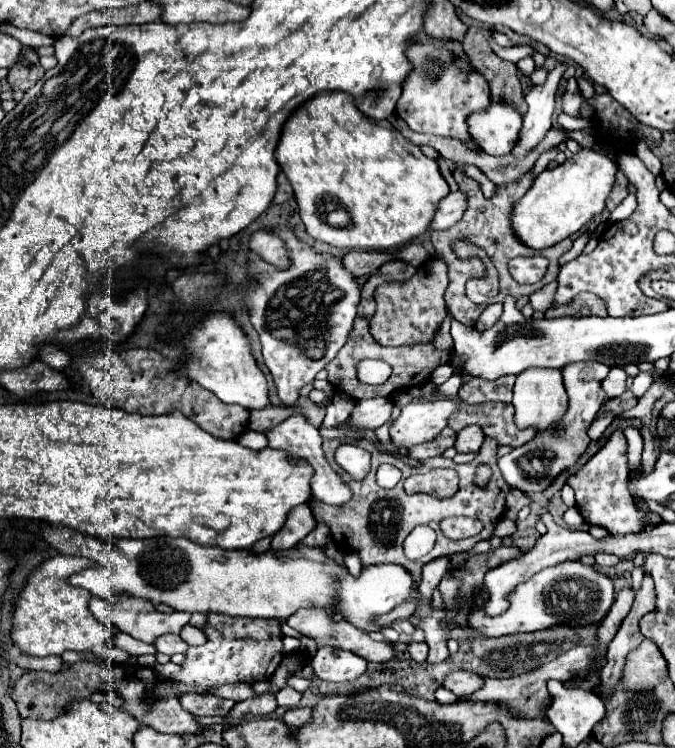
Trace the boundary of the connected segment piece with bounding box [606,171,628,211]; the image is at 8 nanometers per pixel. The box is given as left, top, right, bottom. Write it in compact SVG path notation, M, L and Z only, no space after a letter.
M618 171L618 185L614 185L614 189L612 189L612 193L608 195L608 199L606 199L606 209L608 211L612 211L626 195L628 195L628 179Z

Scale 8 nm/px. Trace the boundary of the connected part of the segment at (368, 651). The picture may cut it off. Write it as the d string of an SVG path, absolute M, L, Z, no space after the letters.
M308 607L308 609L300 609L298 613L294 613L292 617L288 617L286 621L292 629L308 635L308 637L314 637L318 641L318 645L332 645L332 647L340 647L340 649L346 649L346 651L352 651L360 657L364 657L366 661L370 663L384 663L384 661L390 661L394 657L398 657L396 653L396 647L394 643L386 643L386 641L376 641L370 633L350 625L348 621L342 621L342 623L332 623L328 619L328 613L326 609L314 609L314 607Z

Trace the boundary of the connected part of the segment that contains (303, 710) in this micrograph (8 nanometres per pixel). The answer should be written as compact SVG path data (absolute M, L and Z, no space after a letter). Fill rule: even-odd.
M296 707L296 709L290 709L284 713L284 723L290 725L290 729L298 731L300 727L304 727L312 717L312 709L310 707Z

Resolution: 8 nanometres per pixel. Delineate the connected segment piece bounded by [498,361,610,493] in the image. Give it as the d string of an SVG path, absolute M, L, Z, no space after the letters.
M580 361L580 363L562 367L564 387L570 397L570 403L568 403L568 411L566 411L564 419L558 423L558 427L554 427L554 429L560 429L560 435L552 437L550 435L552 429L548 429L542 435L528 441L526 445L516 447L510 455L498 459L498 467L510 487L520 489L524 493L544 491L556 475L560 475L564 469L568 469L576 463L576 459L586 451L586 447L590 443L590 437L586 435L586 431L588 431L590 423L594 421L600 405L606 403L606 399L608 399L602 391L602 379L608 375L608 371L610 371L610 367L598 365L598 361Z

